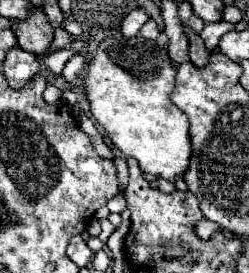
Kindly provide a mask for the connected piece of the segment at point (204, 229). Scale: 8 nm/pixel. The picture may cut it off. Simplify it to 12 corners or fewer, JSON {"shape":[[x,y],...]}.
{"shape":[[199,221],[195,225],[201,239],[209,239],[219,225],[211,221]]}

